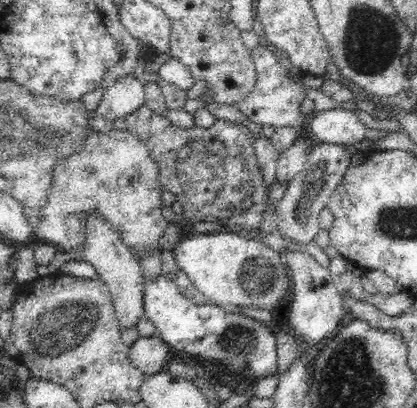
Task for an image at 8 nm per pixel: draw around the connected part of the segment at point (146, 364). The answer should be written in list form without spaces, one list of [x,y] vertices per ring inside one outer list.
[[[157,335],[154,337],[138,337],[129,347],[129,358],[142,374],[156,375],[172,358],[169,345]]]

